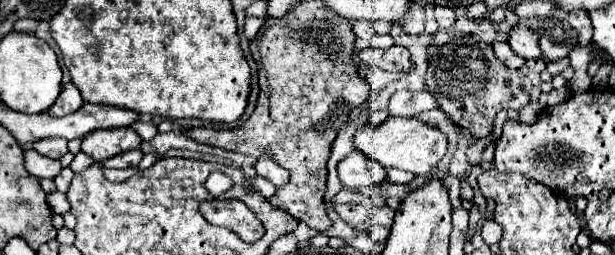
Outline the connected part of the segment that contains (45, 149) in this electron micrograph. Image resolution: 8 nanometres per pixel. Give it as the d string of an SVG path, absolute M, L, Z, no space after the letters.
M40 139L32 145L40 155L50 157L50 159L60 159L62 155L68 153L68 141L66 139Z

